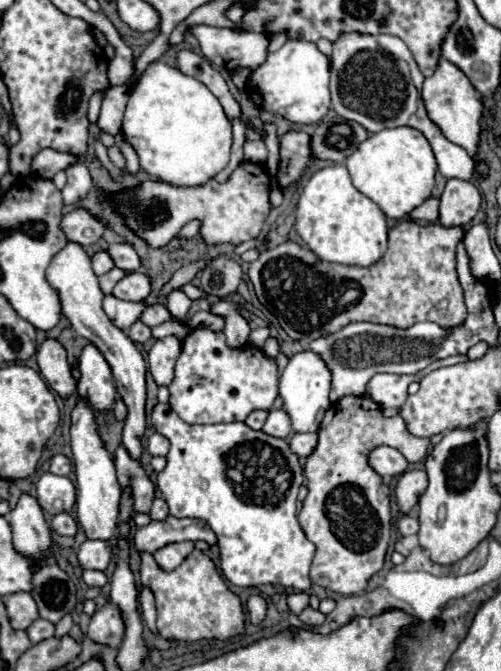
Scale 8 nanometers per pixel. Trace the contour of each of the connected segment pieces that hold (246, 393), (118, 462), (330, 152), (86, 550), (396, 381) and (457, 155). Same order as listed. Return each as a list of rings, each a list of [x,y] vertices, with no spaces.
[[[197,326],[183,340],[169,394],[169,406],[189,424],[245,422],[253,410],[271,410],[279,396],[277,362],[251,344],[229,348],[223,332]]]
[[[123,444],[115,450],[115,466],[121,488],[131,490],[133,512],[149,512],[155,496],[155,484],[149,480],[141,462],[135,460]]]
[[[335,116],[329,122],[321,122],[311,136],[313,156],[319,160],[331,160],[345,164],[345,160],[357,150],[357,146],[367,138],[365,128],[357,122],[347,122]]]
[[[85,540],[77,552],[79,564],[83,568],[105,570],[111,558],[111,544],[105,540]]]
[[[377,374],[367,384],[367,396],[373,398],[381,408],[401,408],[407,400],[407,386],[421,376],[399,376],[399,374]]]
[[[411,126],[423,132],[423,136],[429,140],[439,172],[445,178],[463,178],[469,180],[473,176],[473,160],[471,156],[457,144],[449,142],[439,126]]]

